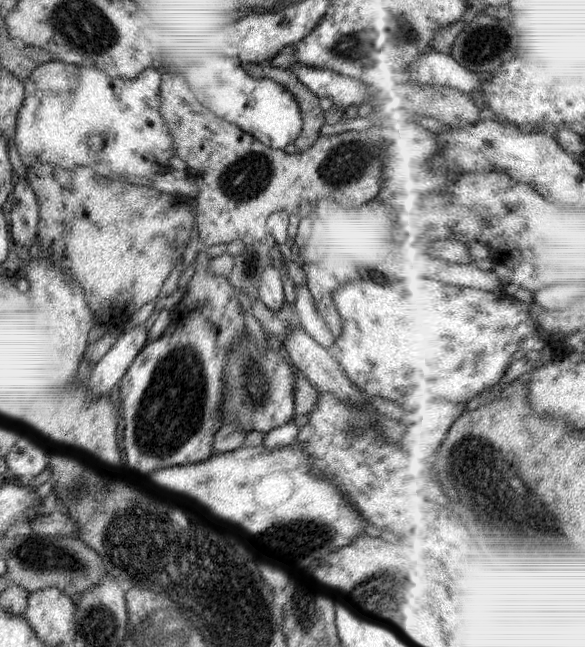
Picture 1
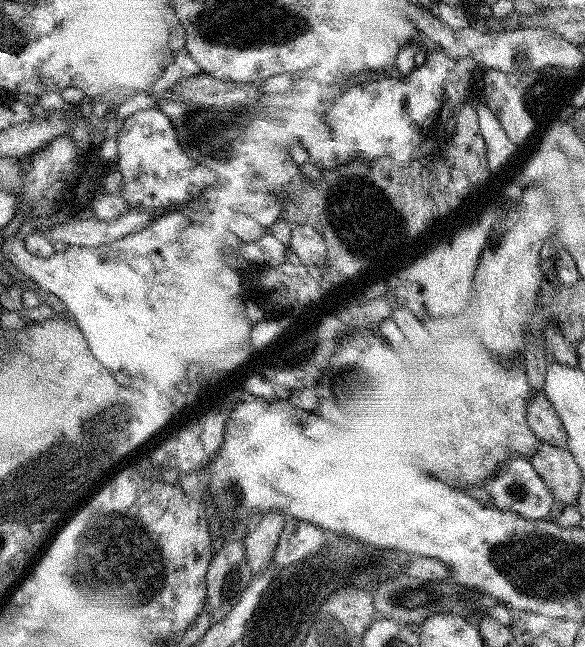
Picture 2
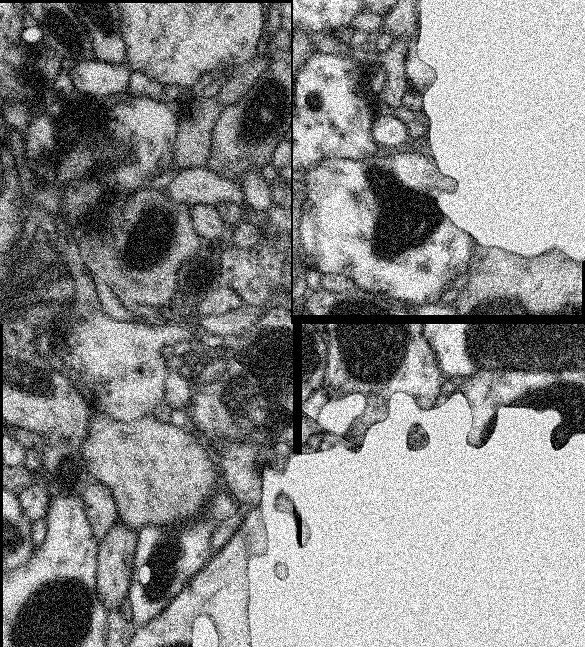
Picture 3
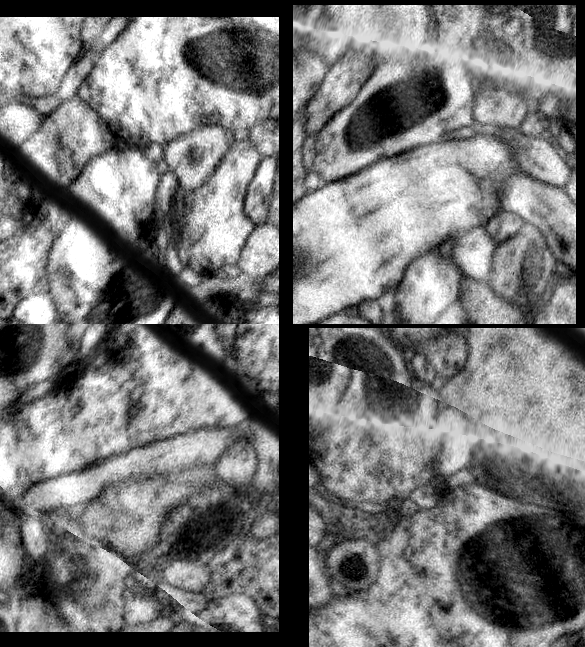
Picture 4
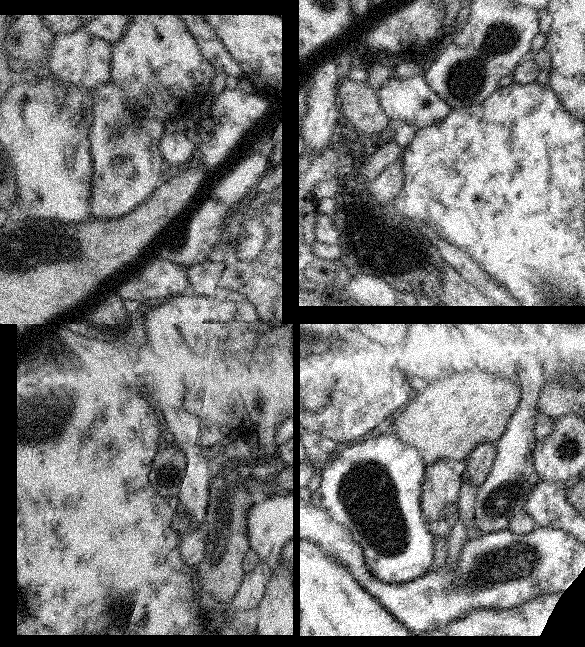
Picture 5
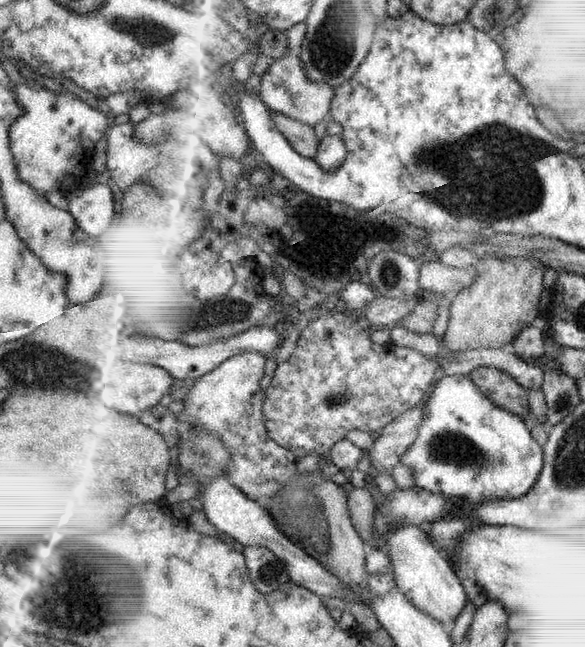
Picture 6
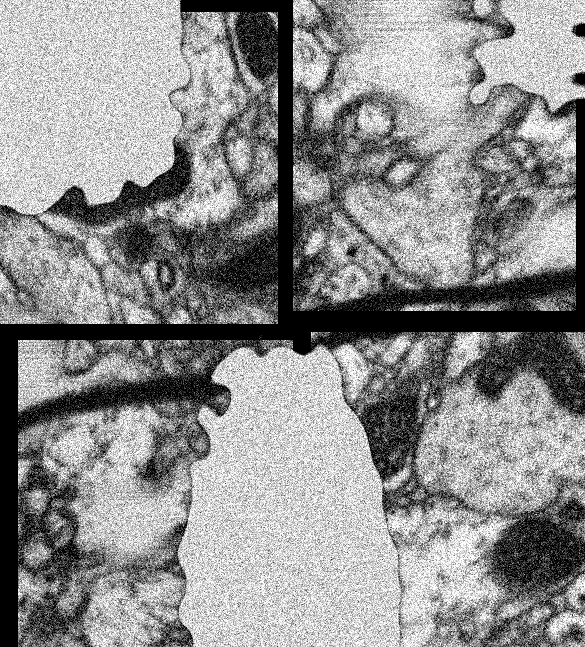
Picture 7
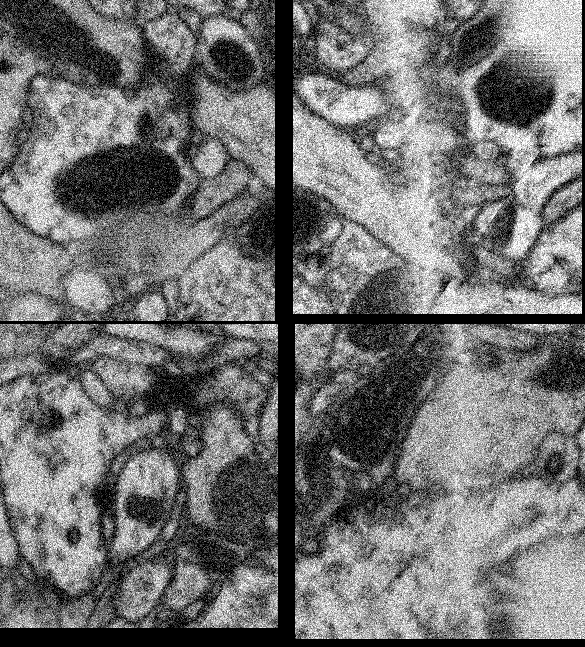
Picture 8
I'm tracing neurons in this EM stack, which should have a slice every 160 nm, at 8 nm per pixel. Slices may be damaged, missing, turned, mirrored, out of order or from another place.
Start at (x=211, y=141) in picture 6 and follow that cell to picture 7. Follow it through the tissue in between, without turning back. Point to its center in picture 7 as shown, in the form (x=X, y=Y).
(x=373, y=119)

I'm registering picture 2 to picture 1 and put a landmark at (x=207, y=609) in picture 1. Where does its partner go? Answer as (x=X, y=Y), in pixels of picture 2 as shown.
(x=303, y=614)

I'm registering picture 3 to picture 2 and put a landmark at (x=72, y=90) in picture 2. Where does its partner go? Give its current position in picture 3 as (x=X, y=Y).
(x=364, y=7)

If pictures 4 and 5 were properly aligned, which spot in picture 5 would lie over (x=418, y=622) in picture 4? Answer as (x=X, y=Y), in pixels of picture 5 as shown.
(x=85, y=494)

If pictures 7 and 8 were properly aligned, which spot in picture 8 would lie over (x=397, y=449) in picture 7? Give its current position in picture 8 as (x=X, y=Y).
(x=399, y=421)

